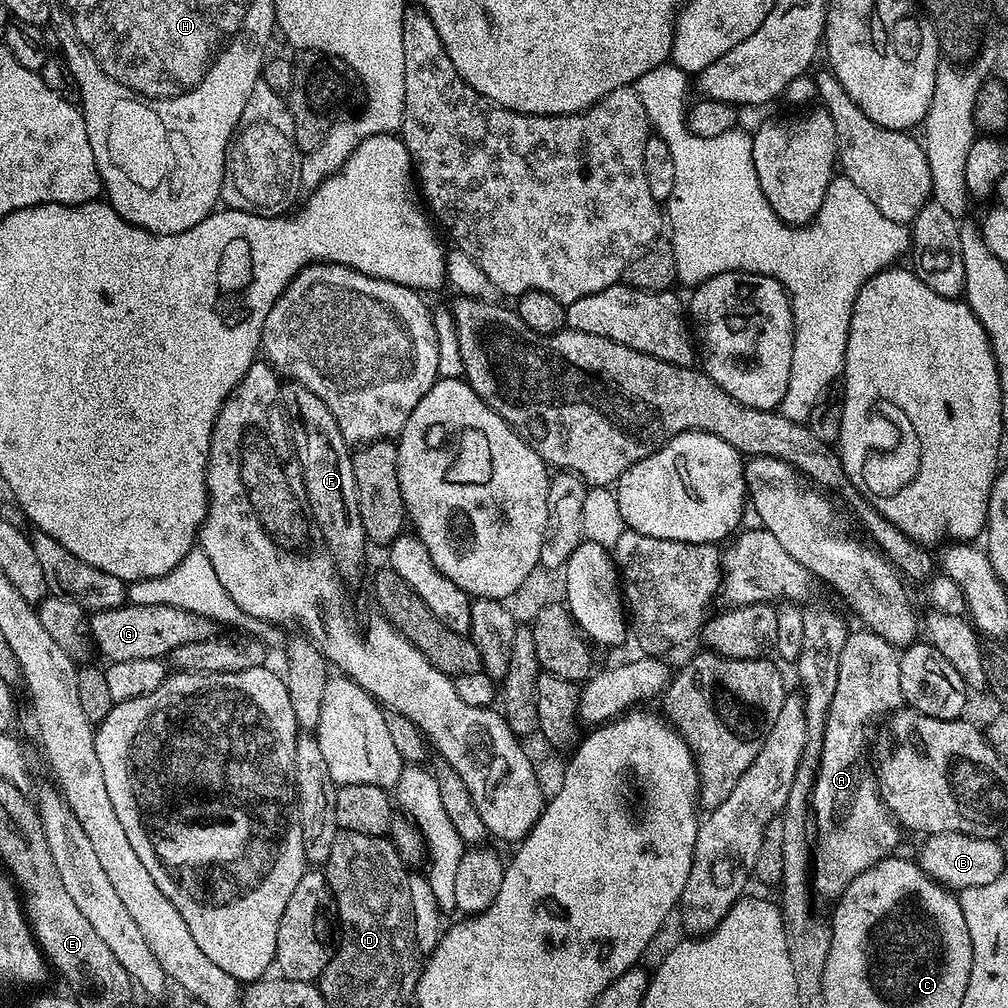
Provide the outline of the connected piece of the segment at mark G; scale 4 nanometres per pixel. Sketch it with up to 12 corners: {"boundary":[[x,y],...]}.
{"boundary":[[174,606],[95,611],[88,631],[106,660],[167,657],[214,635]]}

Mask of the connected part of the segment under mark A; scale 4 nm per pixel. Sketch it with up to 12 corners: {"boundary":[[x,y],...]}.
{"boundary":[[849,631],[810,801],[829,902],[889,859],[872,723],[903,704],[897,645]]}

